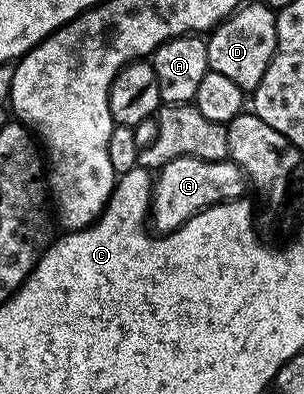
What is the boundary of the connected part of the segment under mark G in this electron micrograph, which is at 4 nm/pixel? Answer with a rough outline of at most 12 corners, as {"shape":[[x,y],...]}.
{"shape":[[181,156],[153,178],[149,222],[163,236],[242,198],[228,157]]}

